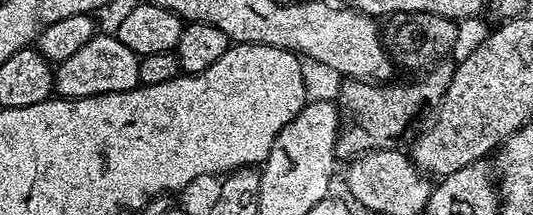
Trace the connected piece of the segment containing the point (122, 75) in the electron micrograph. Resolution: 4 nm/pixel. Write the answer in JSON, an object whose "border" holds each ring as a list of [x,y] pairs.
{"border":[[[99,33],[77,50],[67,61],[56,64],[53,73],[53,85],[56,94],[63,99],[82,99],[95,97],[107,93],[131,91],[139,84],[139,65],[141,56],[136,55],[123,41],[119,41],[116,34]]]}

